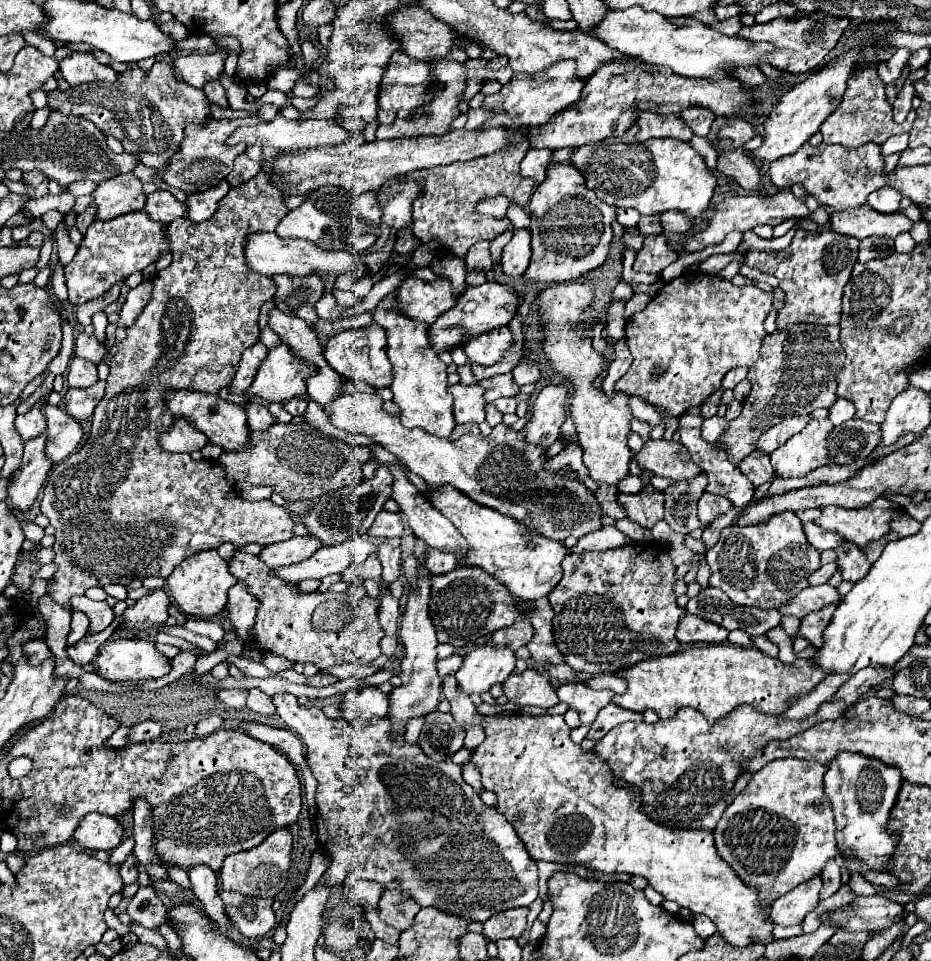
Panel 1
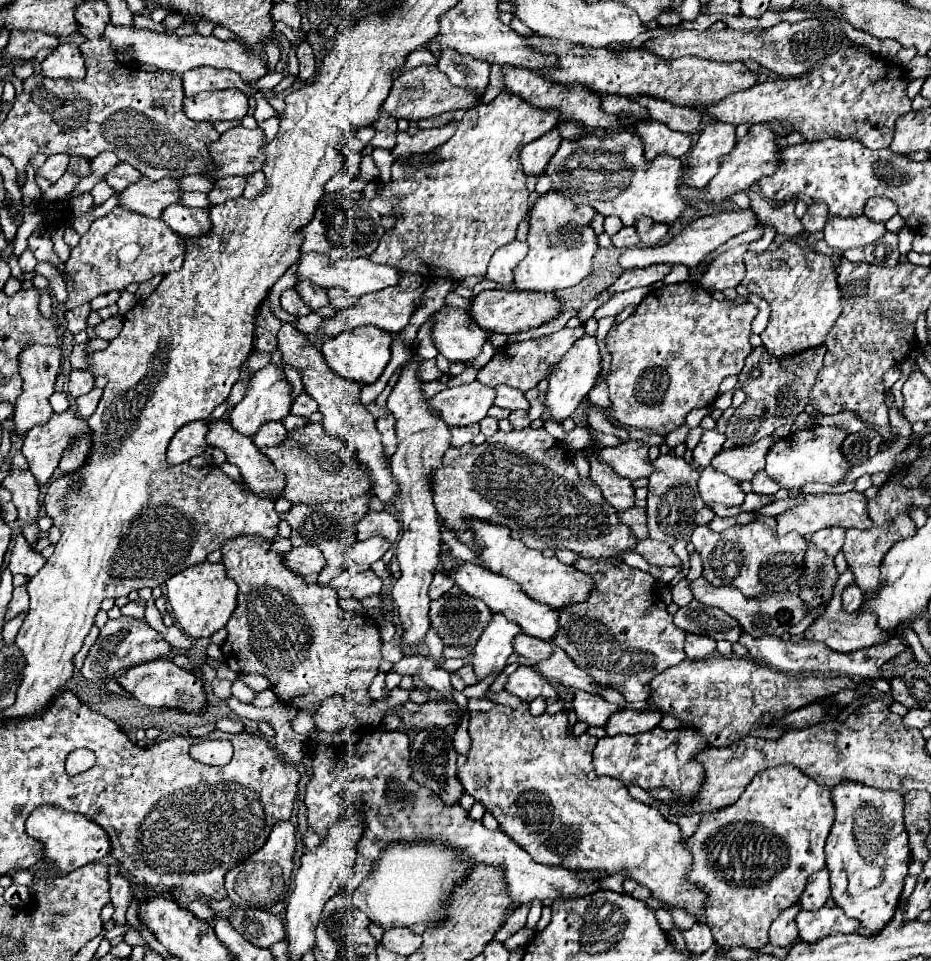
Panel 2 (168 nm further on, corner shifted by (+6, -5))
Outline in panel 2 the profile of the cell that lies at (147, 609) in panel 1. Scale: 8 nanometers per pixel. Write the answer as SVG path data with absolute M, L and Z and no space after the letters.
M119 617L119 619L109 619L105 627L101 629L97 641L91 645L89 655L85 657L85 663L81 667L81 675L87 681L103 683L105 679L117 679L121 673L117 671L127 671L135 665L155 661L155 659L167 659L173 653L171 645L163 641L163 635L147 625L145 619L135 619L135 617Z

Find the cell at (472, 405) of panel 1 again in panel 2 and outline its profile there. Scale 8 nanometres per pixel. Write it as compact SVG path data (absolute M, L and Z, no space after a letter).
M473 381L469 385L449 387L441 393L437 393L431 399L431 407L441 411L443 421L449 427L465 427L479 423L483 417L487 417L489 407L493 407L495 401L495 389Z

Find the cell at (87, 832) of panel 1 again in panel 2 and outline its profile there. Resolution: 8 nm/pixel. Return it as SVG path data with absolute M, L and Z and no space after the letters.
M39 807L25 823L25 833L43 845L43 863L47 861L53 871L71 873L87 863L101 861L109 853L109 837L97 823L83 819L83 815L71 815L57 811L55 807Z

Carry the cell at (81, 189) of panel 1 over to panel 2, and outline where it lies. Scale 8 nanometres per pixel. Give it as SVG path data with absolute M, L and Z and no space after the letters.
M99 183L99 185L95 185L93 187L93 191L91 191L91 195L93 195L93 199L95 199L95 203L105 203L111 195L113 195L113 187L109 185L109 183Z

